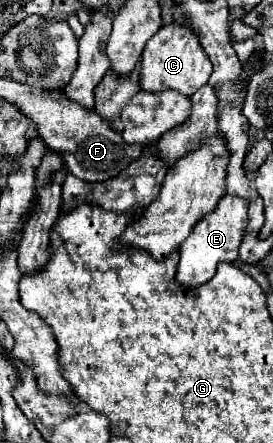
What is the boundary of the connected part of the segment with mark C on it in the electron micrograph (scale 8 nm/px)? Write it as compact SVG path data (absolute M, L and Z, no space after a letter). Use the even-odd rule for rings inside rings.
M163 25L155 37L147 43L143 57L141 57L141 89L149 93L161 93L161 91L179 91L183 95L193 95L197 89L201 89L209 75L213 71L213 65L209 57L203 53L203 47L199 45L197 35L193 35L189 29L183 29L179 25Z

